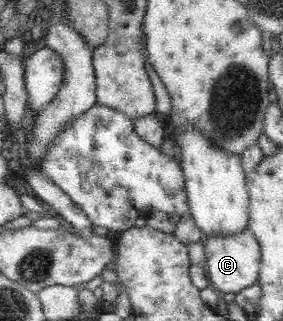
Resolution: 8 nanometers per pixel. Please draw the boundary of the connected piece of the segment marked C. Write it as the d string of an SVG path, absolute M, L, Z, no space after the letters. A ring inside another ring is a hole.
M250 228L235 235L207 236L204 245L207 255L206 276L215 291L237 294L258 283L262 267L262 248Z

